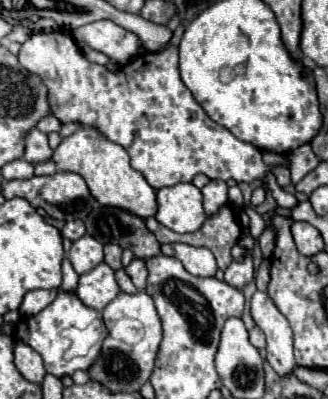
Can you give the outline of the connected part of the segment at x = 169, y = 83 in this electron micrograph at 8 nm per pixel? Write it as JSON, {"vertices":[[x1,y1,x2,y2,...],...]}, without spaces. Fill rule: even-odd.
{"vertices":[[32,32,18,52,18,62,44,82,48,88,50,114,56,116,60,124,78,122,92,126,108,140,120,144,128,152,132,168,138,170,154,190,192,182,198,174,210,180,234,178,236,182,260,178,268,182,278,206,296,206,296,196,284,192,276,184,270,168,264,166,262,152,210,120,192,98,190,90,180,80,176,46,168,46,160,52,146,52,118,72,112,72,106,66,86,60,70,32]]}

